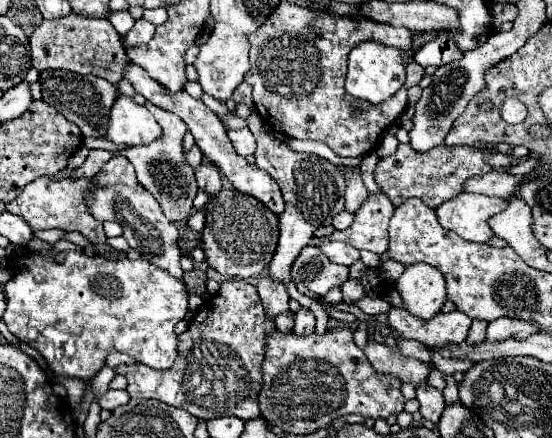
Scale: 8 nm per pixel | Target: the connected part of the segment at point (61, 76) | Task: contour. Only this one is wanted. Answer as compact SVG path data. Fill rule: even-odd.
M41 70L39 72L39 84L43 100L55 106L57 110L63 110L65 118L71 118L81 128L81 134L85 138L101 138L103 130L107 130L107 114L111 110L111 102L115 102L117 88L109 84L103 78L91 76L91 74L75 74L67 70Z

